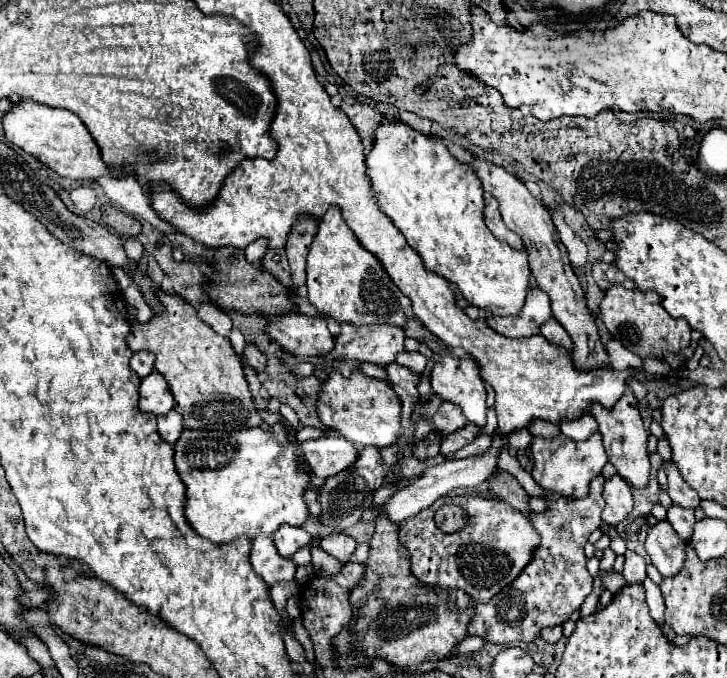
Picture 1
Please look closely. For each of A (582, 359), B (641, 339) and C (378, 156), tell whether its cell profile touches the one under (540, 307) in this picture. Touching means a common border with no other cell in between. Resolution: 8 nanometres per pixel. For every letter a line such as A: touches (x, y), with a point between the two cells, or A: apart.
A: touches (548, 296)
B: apart
C: touches (520, 308)

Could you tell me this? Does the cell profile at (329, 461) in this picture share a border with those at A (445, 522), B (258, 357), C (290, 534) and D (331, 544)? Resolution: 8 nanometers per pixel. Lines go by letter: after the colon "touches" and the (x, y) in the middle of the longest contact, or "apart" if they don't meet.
A: apart
B: apart
C: apart
D: apart

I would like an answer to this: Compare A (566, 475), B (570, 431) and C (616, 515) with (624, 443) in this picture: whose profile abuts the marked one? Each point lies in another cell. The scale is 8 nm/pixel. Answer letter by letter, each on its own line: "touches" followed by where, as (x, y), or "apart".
A: touches (603, 445)
B: touches (596, 420)
C: touches (624, 480)

